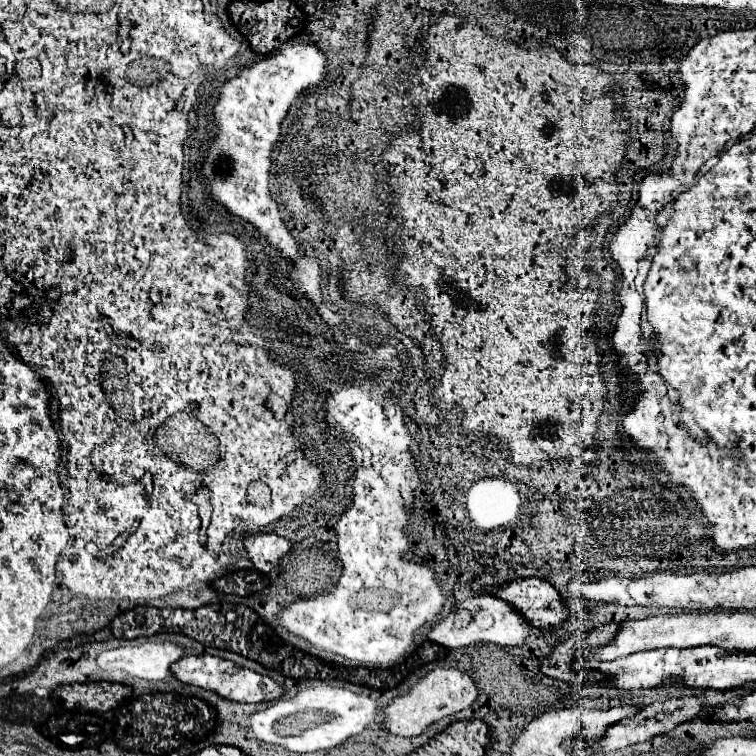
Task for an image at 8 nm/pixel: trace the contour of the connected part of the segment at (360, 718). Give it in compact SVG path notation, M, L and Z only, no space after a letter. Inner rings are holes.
M317 685L297 691L293 697L281 697L247 717L247 727L251 737L267 745L279 745L287 751L309 753L319 749L333 749L341 745L347 737L359 735L369 723L379 715L375 699L367 695L357 695L349 689Z

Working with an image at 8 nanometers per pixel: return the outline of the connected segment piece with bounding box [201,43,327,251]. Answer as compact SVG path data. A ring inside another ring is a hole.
M291 45L283 51L265 55L255 65L245 67L237 77L225 81L213 105L213 123L217 135L213 137L209 153L201 165L211 199L223 205L231 215L253 225L275 251L279 251L279 247L287 247L287 235L283 235L283 217L279 205L271 197L271 191L267 191L271 153L275 139L279 139L279 127L293 101L303 89L317 85L325 75L327 57L315 45Z

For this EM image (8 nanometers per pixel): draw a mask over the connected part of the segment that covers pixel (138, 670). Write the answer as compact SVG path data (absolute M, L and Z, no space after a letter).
M143 643L135 647L119 647L103 651L97 657L99 669L119 669L145 681L171 677L169 667L183 657L183 649L175 643Z

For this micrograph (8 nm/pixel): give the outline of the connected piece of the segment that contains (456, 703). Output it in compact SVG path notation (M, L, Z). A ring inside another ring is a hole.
M433 669L425 677L421 677L419 683L415 683L415 687L411 687L409 693L395 697L383 709L385 715L383 729L399 737L421 735L433 721L439 721L447 715L453 715L469 707L475 699L477 699L477 687L469 675L461 673L459 669Z

